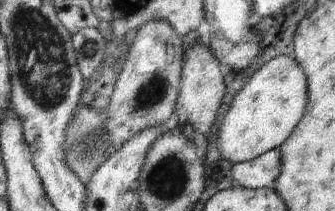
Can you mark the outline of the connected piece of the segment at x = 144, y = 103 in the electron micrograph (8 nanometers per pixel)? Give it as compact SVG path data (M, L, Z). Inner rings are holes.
M151 20L136 29L135 39L128 47L127 54L121 64L120 74L117 76L117 82L114 83L107 119L103 123L104 135L107 135L107 137L104 137L104 139L107 139L107 148L105 151L108 156L120 150L123 144L126 144L139 132L147 128L156 128L157 126L165 125L166 120L174 111L182 59L181 39L168 23L165 23L163 20Z

